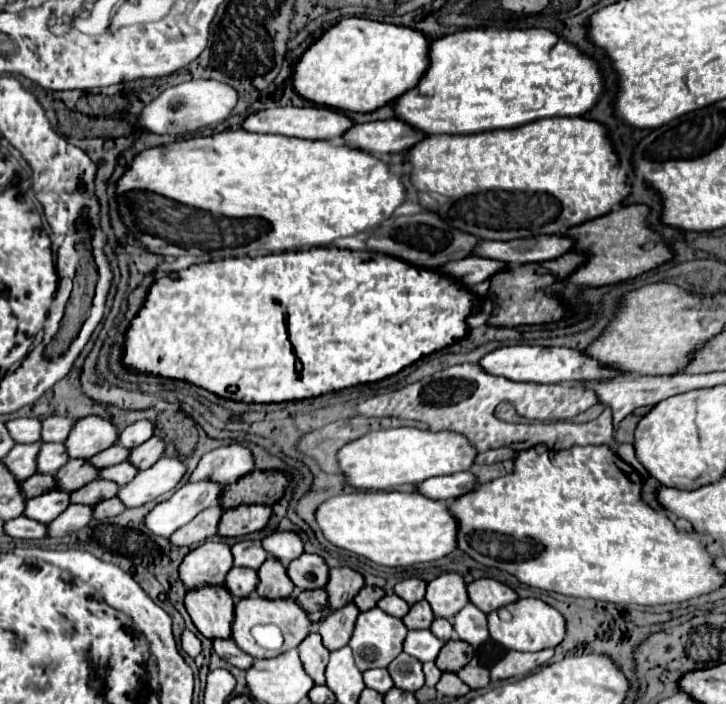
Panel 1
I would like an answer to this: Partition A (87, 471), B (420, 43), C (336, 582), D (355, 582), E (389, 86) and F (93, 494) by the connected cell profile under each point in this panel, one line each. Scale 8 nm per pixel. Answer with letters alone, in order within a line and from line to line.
A
B E
C D
F

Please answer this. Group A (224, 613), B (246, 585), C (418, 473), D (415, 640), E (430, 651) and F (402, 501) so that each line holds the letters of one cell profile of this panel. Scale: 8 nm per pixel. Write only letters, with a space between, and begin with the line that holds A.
A
B
C
D E
F

